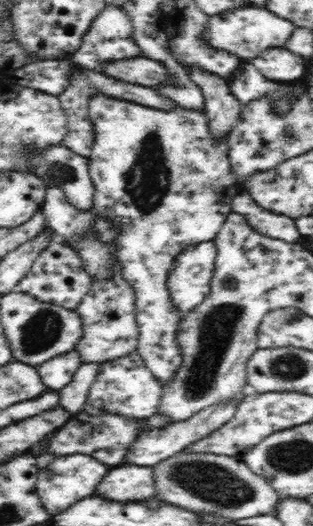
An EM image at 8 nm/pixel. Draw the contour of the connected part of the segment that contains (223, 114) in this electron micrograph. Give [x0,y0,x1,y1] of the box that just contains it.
[186,67,242,138]

